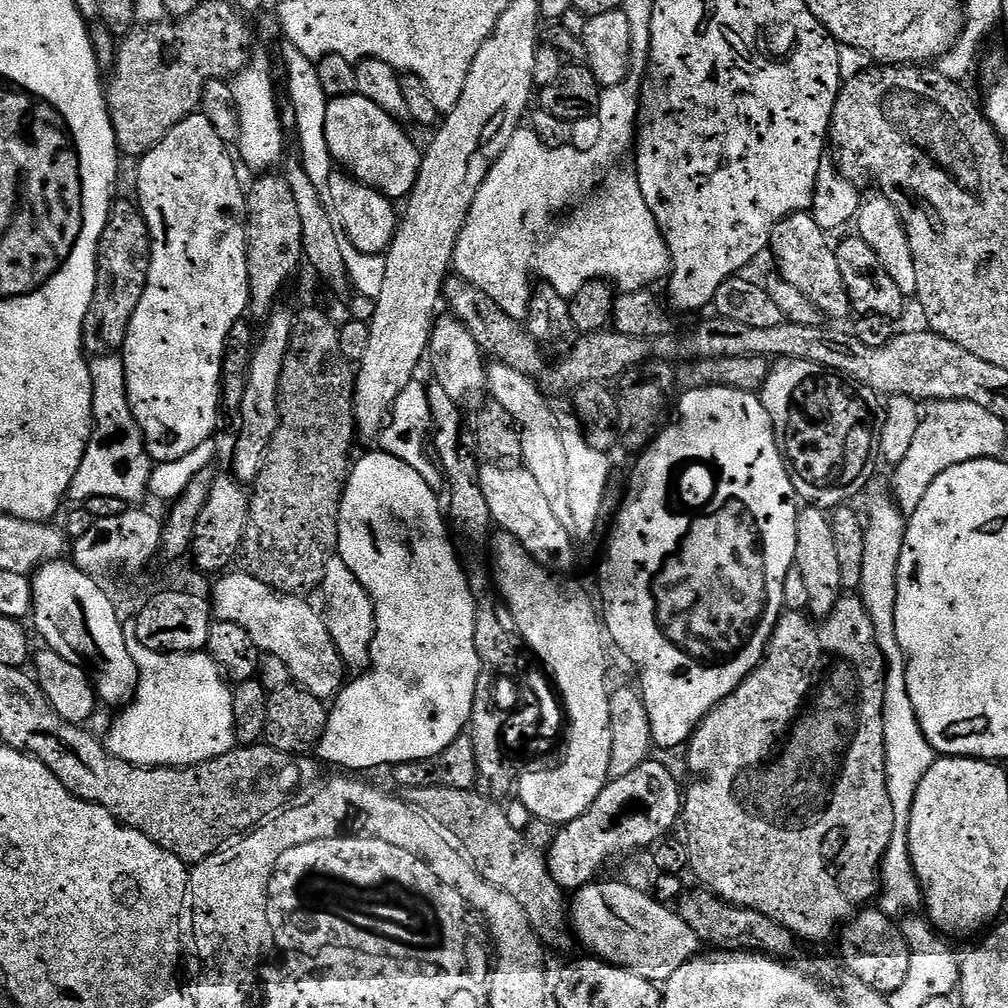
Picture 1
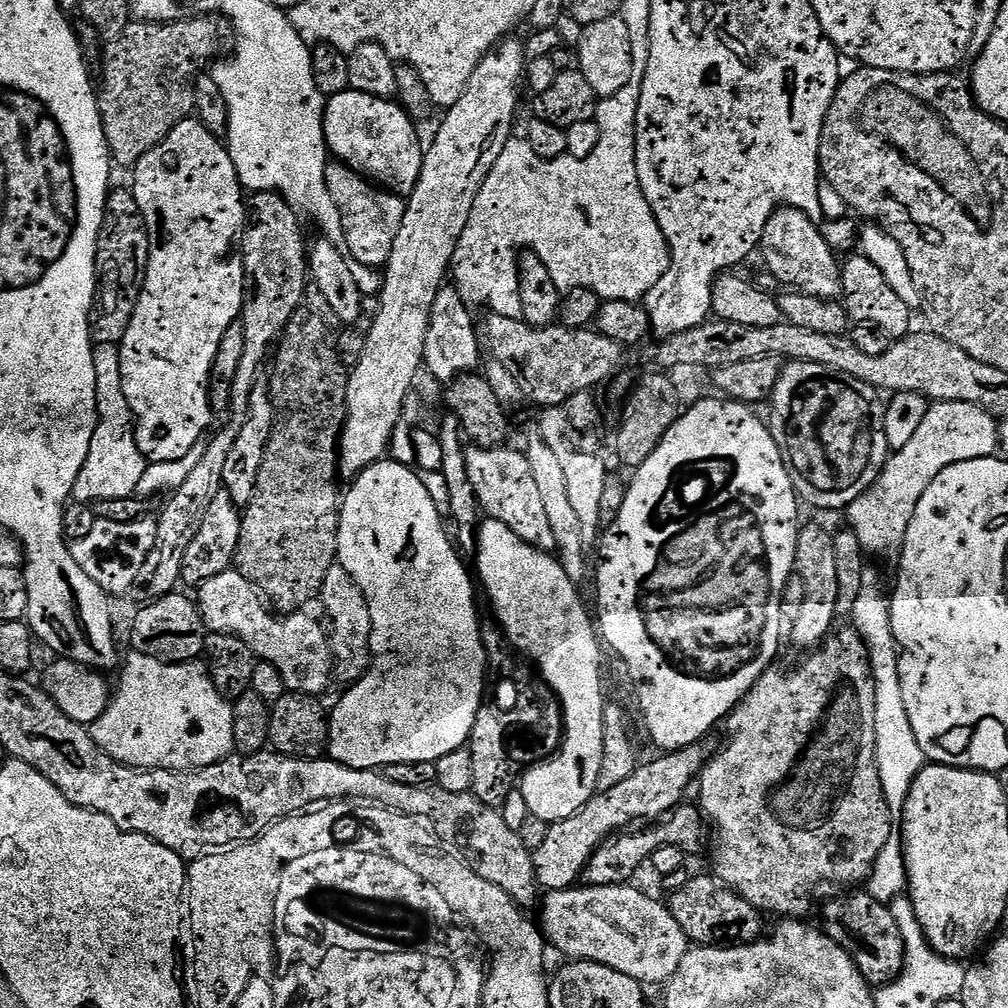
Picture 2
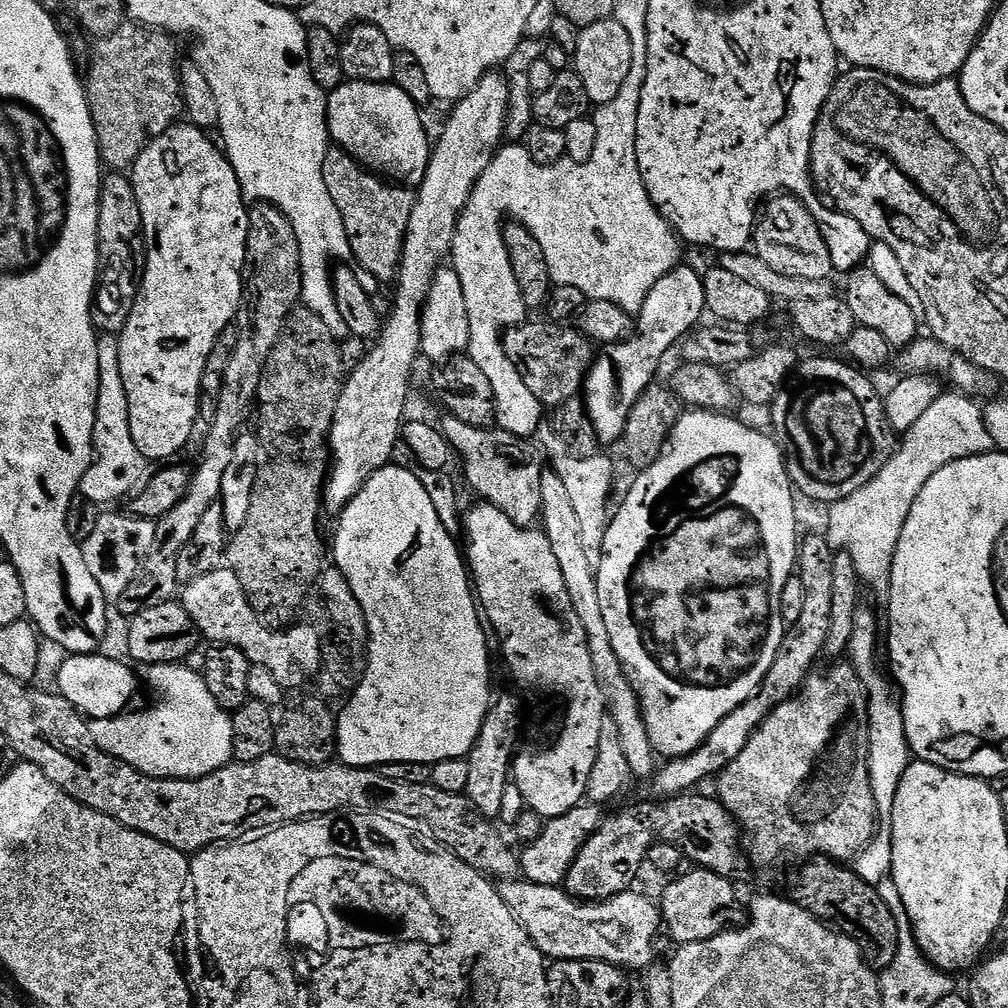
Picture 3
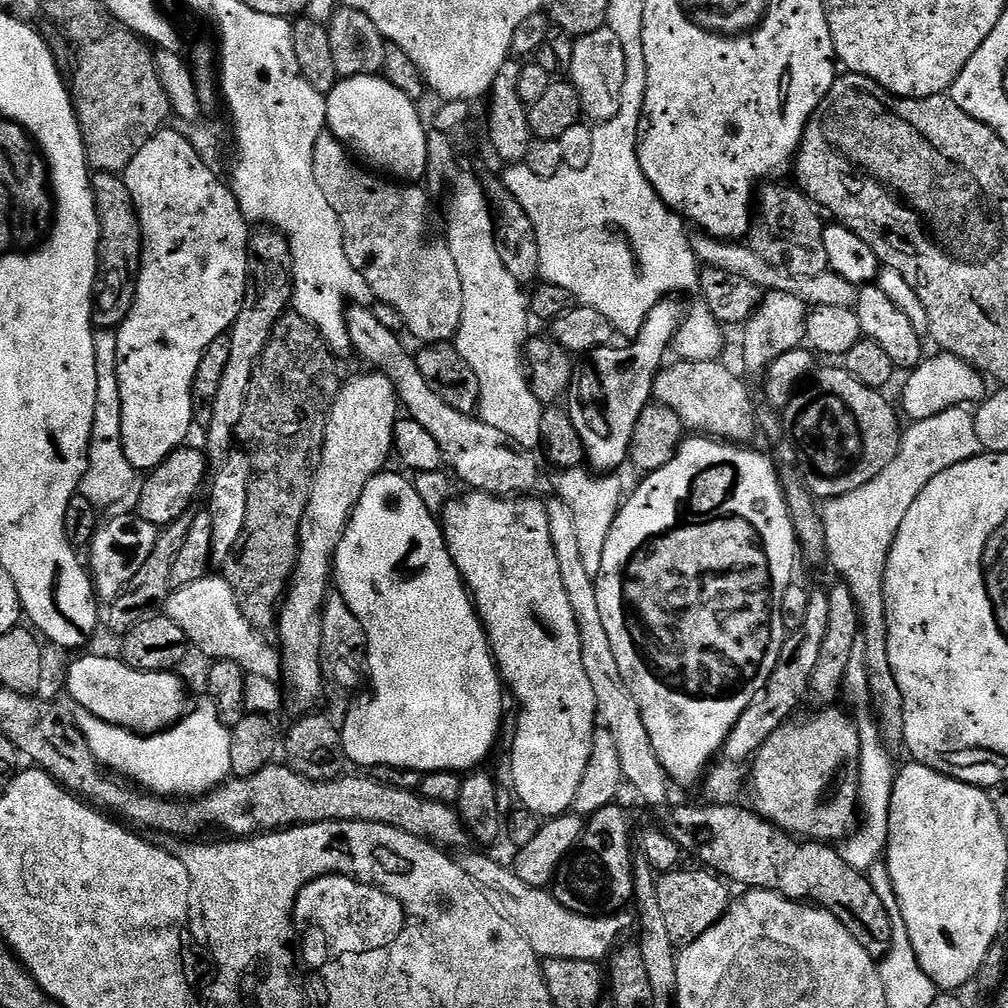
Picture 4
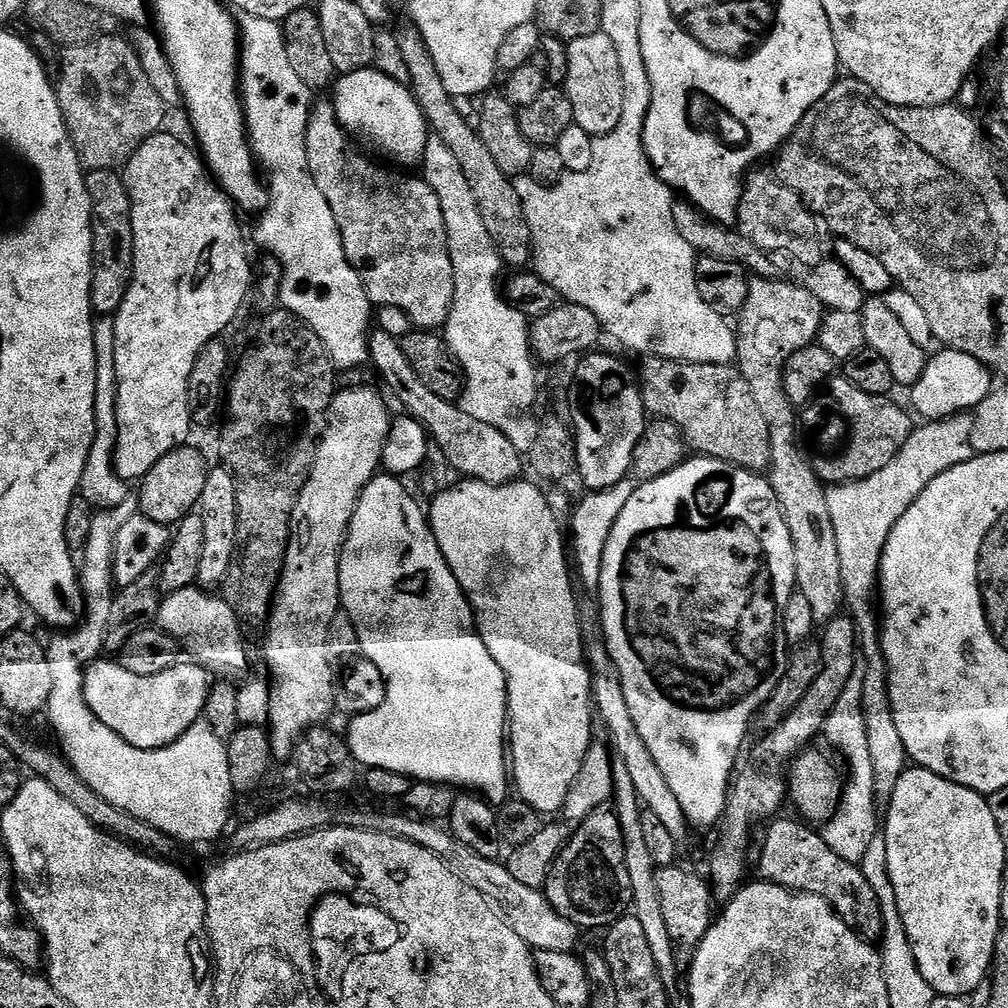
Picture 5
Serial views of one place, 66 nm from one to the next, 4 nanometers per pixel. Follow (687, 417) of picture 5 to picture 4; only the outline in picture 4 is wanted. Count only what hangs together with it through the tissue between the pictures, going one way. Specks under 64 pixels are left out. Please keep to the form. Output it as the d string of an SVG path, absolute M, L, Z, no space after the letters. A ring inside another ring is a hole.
M677 359L676 384L665 392L657 391L655 403L665 404L681 418L685 429L709 438L723 438L741 446L758 432L758 416L752 405L752 396L748 388L720 360L685 360Z

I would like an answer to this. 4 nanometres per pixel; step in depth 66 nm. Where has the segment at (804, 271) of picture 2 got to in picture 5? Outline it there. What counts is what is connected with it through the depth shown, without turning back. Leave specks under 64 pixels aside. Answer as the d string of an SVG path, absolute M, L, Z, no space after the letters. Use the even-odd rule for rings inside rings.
M749 171L744 181L738 213L739 232L763 252L784 252L797 262L815 261L817 217L808 209L803 198L776 179L771 171L756 171Z

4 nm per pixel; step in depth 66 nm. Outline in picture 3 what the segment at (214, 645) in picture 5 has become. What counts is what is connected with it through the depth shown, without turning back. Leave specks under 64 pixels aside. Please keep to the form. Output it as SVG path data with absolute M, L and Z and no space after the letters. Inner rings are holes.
M221 566L194 582L183 585L178 596L184 613L196 627L197 633L204 636L216 646L229 644L242 654L252 665L257 664L274 674L278 686L285 690L300 688L307 680L312 680L322 672L322 650L320 649L320 632L308 624L297 628L288 628L285 632L271 632L260 621L261 613L253 608L248 596L242 590L242 582L232 573L232 569Z

